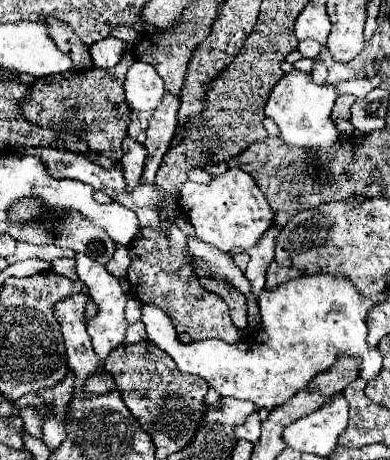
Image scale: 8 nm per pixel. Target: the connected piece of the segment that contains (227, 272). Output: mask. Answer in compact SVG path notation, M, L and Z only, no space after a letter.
M198 236L186 238L186 250L190 254L190 260L194 262L194 270L196 270L198 278L212 276L216 280L224 280L230 286L238 288L246 296L246 300L248 300L248 326L262 330L260 310L258 310L256 296L252 292L252 286L246 280L246 276L236 268L236 264L232 262L232 256L220 252L216 246L210 246L210 244L198 240Z

